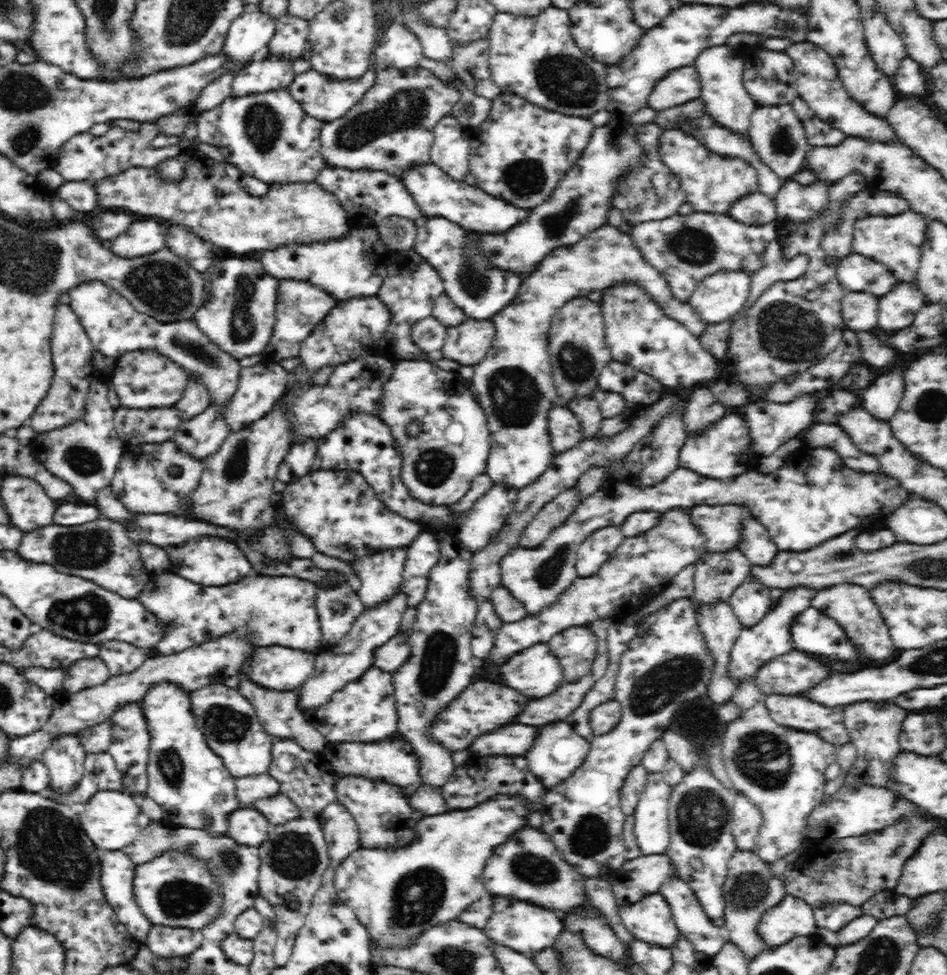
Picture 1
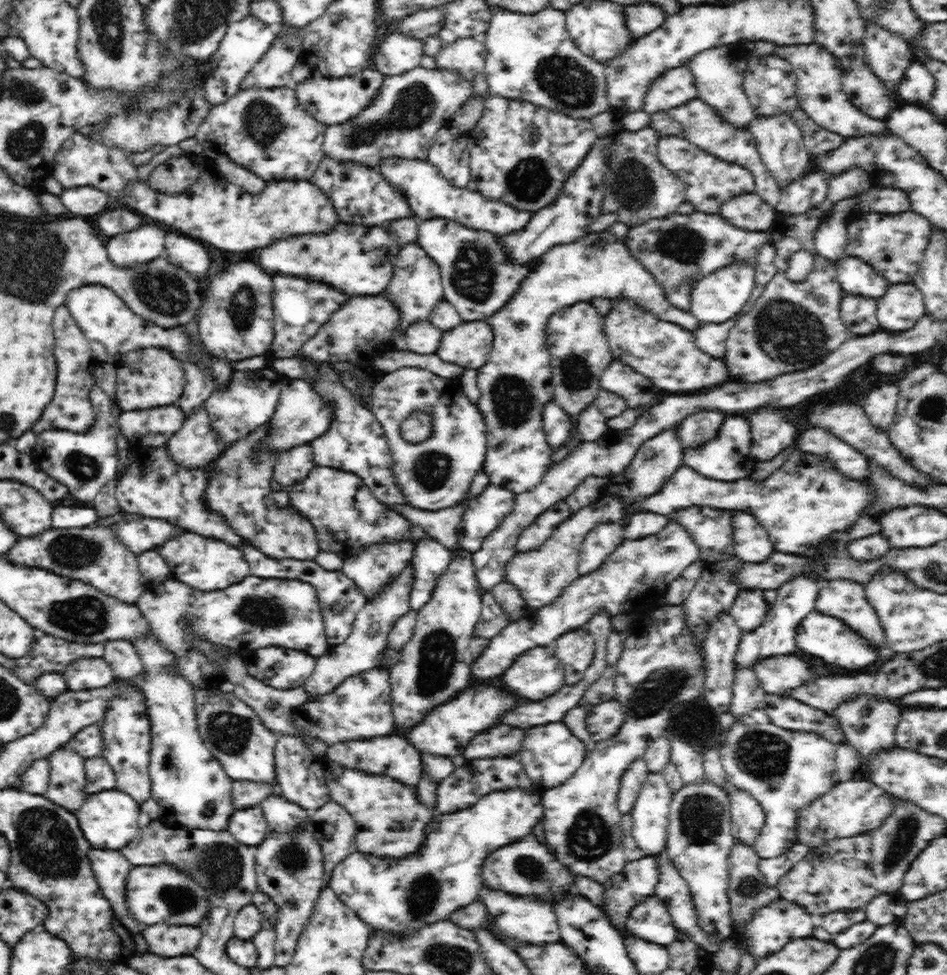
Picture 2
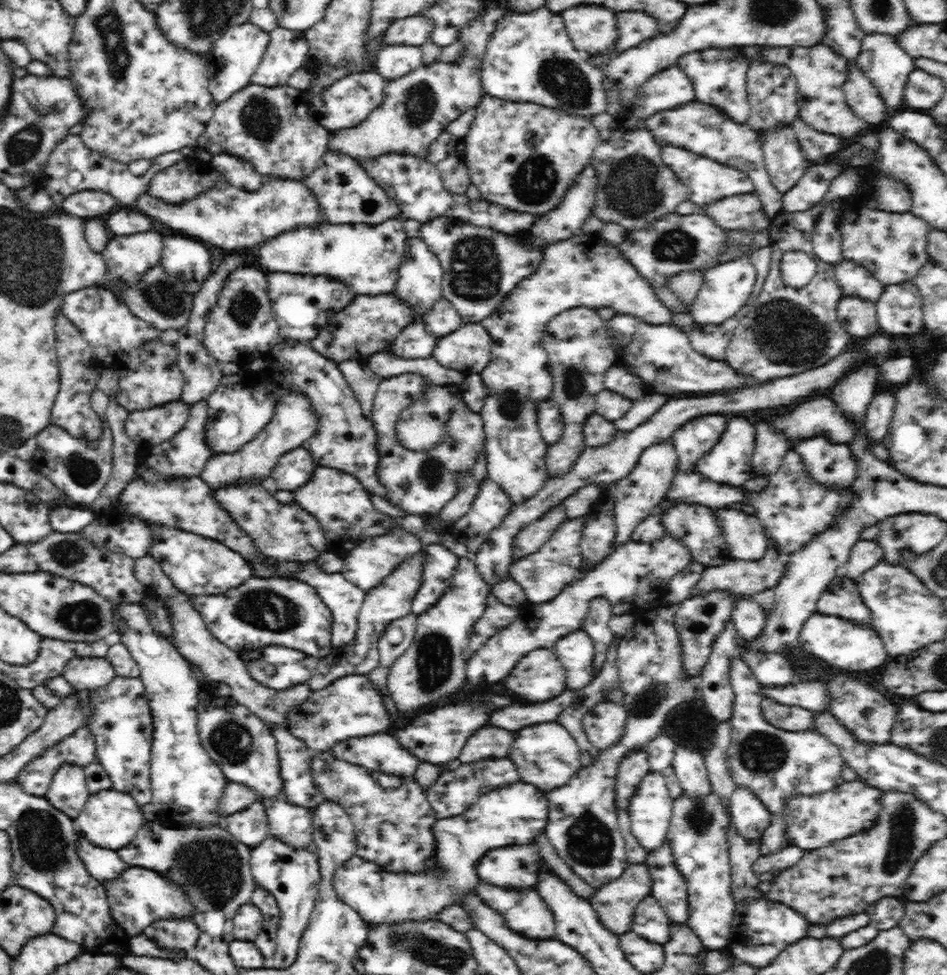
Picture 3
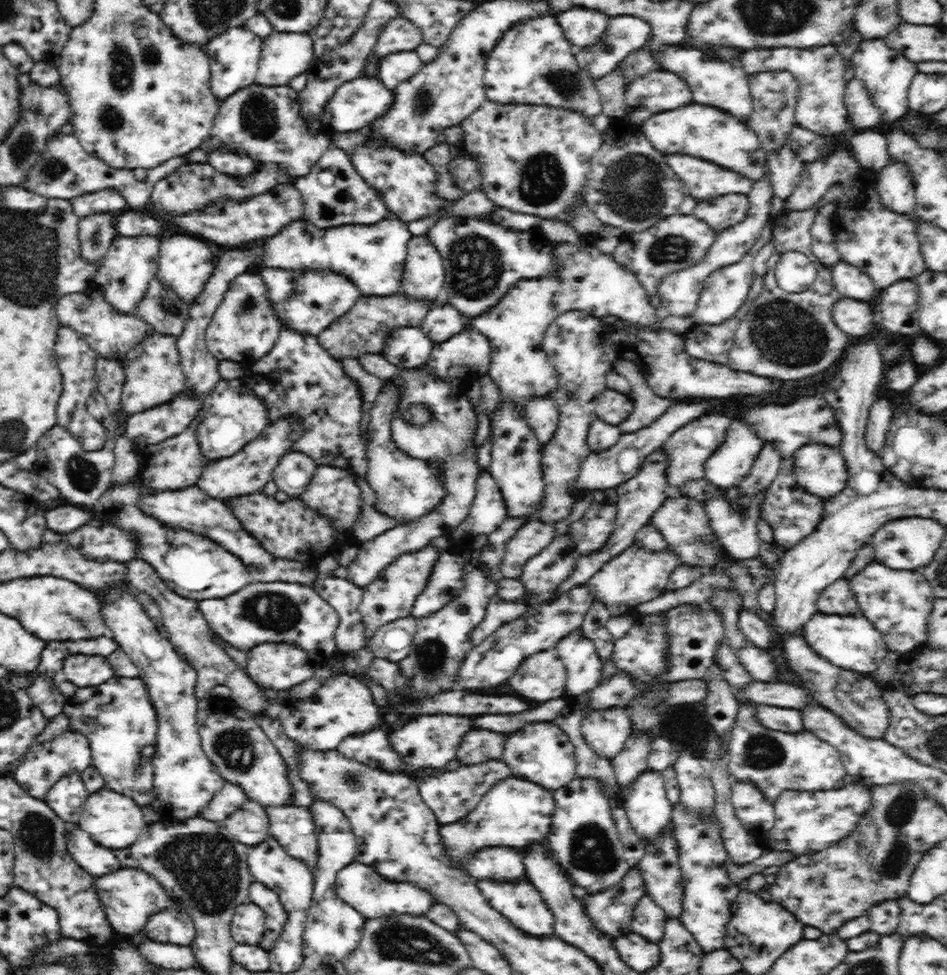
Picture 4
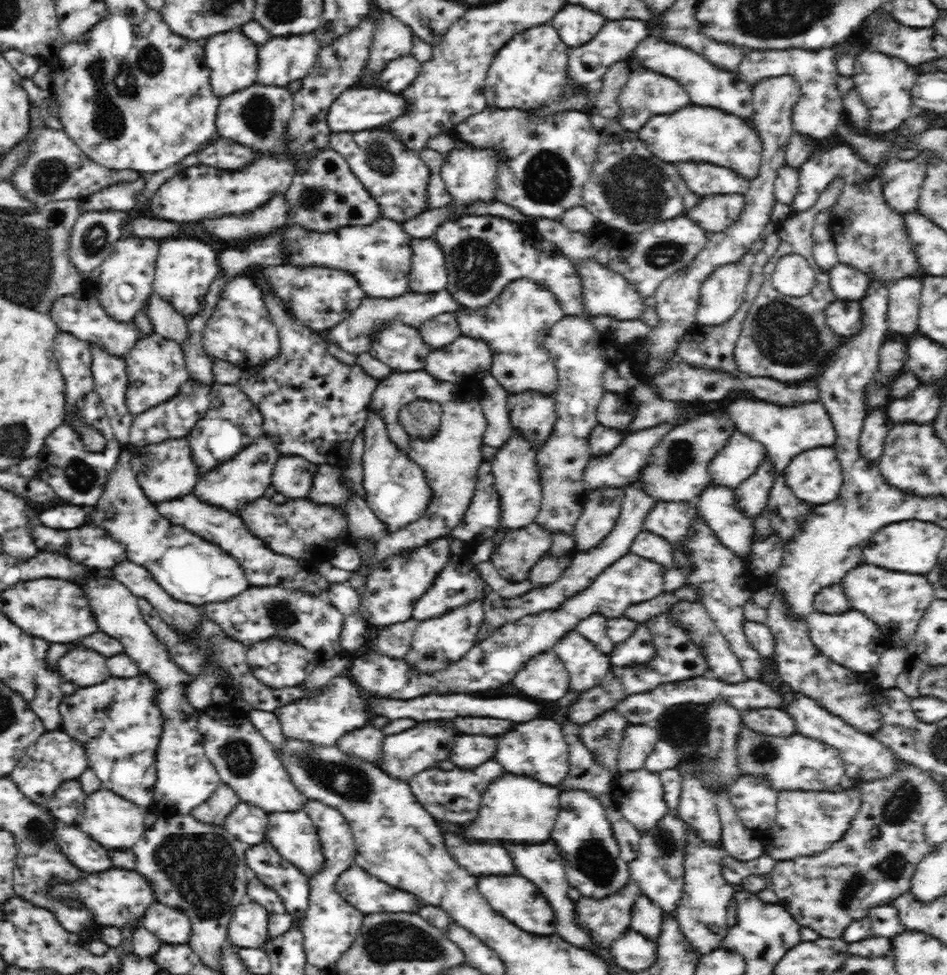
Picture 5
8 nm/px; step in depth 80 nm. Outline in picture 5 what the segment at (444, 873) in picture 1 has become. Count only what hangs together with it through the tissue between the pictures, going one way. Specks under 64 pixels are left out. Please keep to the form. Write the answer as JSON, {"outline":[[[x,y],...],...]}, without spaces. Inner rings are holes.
{"outline":[[[501,776],[488,784],[488,790],[482,796],[477,819],[461,825],[466,838],[478,840],[478,843],[536,844],[548,840],[555,827],[555,818],[559,813],[559,800],[562,789],[534,780],[530,776]],[[354,865],[347,868],[338,877],[337,891],[347,900],[348,903],[353,904],[360,912],[366,915],[373,913],[392,913],[392,912],[410,912],[417,913],[418,908],[422,904],[420,899],[412,896],[412,893],[404,891],[404,889],[394,888],[388,883],[380,881],[378,877],[368,874],[364,869]]]}

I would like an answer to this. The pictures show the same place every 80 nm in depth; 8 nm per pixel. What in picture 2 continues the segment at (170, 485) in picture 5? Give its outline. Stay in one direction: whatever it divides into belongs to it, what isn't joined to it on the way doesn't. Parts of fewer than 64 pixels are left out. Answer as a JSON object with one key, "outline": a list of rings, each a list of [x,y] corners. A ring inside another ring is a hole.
{"outline":[[[205,403],[194,411],[185,413],[186,418],[180,430],[168,439],[164,447],[178,465],[204,469],[219,457],[224,448],[214,435]]]}

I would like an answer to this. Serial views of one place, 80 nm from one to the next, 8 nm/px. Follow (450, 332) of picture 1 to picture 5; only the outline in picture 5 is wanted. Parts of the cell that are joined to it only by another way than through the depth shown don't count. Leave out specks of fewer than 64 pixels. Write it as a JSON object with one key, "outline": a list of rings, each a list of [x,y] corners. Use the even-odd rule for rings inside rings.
{"outline":[[[461,334],[452,344],[430,351],[423,369],[434,379],[458,385],[480,372],[489,372],[492,361],[486,343]]]}

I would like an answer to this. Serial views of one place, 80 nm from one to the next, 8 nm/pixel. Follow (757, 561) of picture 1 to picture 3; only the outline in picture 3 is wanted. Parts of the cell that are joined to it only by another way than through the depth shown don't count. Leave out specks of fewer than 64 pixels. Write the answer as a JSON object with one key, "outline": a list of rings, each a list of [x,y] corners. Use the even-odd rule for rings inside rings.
{"outline":[[[740,507],[712,510],[734,560],[752,561],[764,557],[771,545],[766,542],[765,529],[751,510]]]}

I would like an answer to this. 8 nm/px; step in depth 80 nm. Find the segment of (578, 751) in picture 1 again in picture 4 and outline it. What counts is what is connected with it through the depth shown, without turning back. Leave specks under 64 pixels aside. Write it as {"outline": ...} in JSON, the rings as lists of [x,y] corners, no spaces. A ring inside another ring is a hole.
{"outline":[[[552,722],[526,724],[524,728],[512,732],[510,740],[506,740],[506,748],[500,760],[512,768],[514,776],[522,776],[524,780],[538,783],[552,791],[572,781],[577,767],[574,761],[574,745],[568,740],[568,736]]]}

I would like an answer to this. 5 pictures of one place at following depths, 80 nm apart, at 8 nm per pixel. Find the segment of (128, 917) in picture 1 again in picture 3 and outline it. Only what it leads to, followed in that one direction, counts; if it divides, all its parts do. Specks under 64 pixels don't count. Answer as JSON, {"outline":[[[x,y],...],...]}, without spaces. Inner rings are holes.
{"outline":[[[82,840],[82,850],[78,850],[76,855],[82,859],[88,868],[88,872],[96,880],[100,880],[100,883],[121,876],[122,872],[125,872],[129,867],[114,850],[94,848],[94,844],[86,844],[86,840]]]}

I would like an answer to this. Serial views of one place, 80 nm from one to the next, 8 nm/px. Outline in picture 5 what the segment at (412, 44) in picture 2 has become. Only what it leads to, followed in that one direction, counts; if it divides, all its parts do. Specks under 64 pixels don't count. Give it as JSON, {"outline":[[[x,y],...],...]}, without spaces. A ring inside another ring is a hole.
{"outline":[[[413,56],[398,57],[382,69],[379,83],[385,92],[401,95],[420,76],[421,62]]]}

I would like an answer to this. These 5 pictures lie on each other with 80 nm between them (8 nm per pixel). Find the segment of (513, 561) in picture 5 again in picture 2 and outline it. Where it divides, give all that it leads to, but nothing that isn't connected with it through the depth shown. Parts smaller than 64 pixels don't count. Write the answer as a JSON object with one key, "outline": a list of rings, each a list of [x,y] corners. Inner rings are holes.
{"outline":[[[565,499],[559,500],[550,509],[540,513],[536,521],[521,532],[514,547],[515,550],[517,552],[532,552],[535,549],[540,549],[540,546],[550,539],[555,529],[570,516],[569,504]]]}

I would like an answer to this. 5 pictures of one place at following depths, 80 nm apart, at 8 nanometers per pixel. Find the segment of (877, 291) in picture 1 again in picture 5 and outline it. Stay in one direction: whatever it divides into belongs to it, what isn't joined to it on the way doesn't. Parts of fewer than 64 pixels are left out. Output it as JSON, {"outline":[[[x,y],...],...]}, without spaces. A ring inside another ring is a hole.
{"outline":[[[844,263],[828,270],[830,289],[838,301],[859,301],[869,291],[869,275]]]}

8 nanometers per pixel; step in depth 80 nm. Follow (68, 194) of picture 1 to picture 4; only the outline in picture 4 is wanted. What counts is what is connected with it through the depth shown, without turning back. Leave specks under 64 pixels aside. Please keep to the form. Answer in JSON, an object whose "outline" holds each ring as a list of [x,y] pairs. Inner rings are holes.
{"outline":[[[116,190],[84,193],[82,196],[71,199],[71,205],[74,212],[80,217],[129,208],[126,199]]]}

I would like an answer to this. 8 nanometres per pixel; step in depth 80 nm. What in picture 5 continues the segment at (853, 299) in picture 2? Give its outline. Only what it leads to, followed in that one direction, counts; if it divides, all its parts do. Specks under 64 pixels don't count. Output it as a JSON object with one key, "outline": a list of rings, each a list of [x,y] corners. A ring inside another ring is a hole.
{"outline":[[[836,300],[826,310],[826,325],[841,337],[860,332],[862,320],[863,312],[859,301]]]}

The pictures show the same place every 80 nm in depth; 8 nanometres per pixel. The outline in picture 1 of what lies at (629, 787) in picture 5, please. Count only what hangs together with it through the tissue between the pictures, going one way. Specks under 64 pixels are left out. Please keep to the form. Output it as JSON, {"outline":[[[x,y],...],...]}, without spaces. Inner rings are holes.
{"outline":[[[649,773],[633,817],[633,833],[644,856],[664,854],[669,846],[669,801],[673,788],[662,773]]]}

